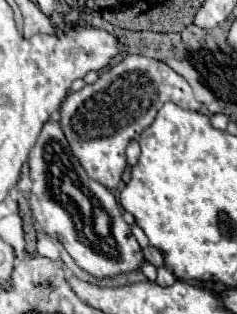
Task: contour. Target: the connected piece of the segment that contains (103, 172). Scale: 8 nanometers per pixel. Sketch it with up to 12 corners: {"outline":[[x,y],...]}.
{"outline":[[125,56],[59,110],[71,152],[115,190],[165,102],[201,110],[169,66]]}

